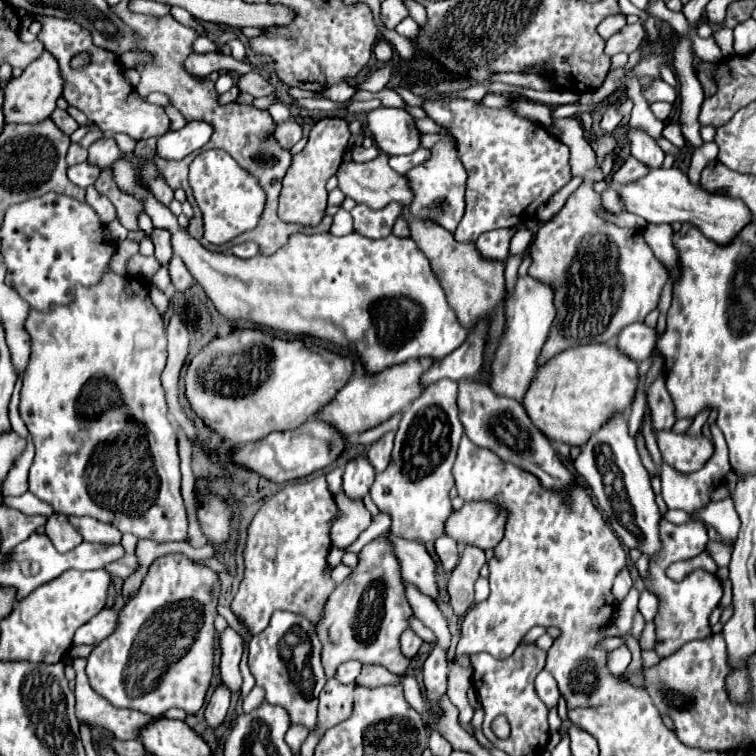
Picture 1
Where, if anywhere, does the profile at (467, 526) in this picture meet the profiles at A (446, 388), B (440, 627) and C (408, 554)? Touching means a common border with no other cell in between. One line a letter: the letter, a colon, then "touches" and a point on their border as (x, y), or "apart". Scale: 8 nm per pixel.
A: touches (447, 522)
B: apart
C: apart

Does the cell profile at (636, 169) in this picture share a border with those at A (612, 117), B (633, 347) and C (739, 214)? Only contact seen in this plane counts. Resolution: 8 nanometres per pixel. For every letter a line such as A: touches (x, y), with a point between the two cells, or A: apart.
A: apart
B: apart
C: touches (635, 181)

